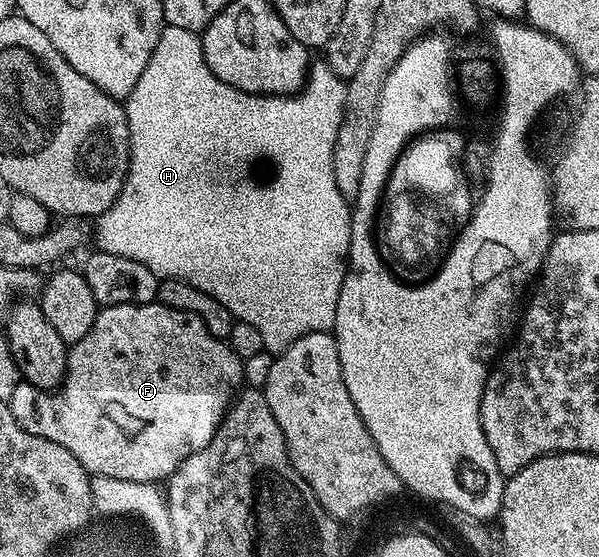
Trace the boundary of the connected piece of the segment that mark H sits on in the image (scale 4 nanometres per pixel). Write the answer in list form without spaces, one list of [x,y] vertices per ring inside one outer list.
[[[164,24],[157,39],[157,47],[153,47],[153,55],[149,55],[149,63],[145,63],[141,79],[137,79],[137,87],[133,87],[133,91],[125,98],[131,144],[127,182],[123,184],[115,202],[94,222],[94,248],[101,253],[137,259],[137,263],[145,263],[145,267],[149,267],[149,271],[153,271],[157,278],[184,281],[189,283],[189,287],[197,287],[197,291],[205,291],[205,295],[213,295],[213,299],[224,305],[236,321],[250,323],[261,334],[264,350],[272,355],[284,353],[301,335],[334,330],[337,295],[341,295],[341,283],[347,274],[347,262],[351,255],[352,206],[341,195],[341,191],[337,191],[337,179],[333,179],[333,143],[337,143],[346,94],[346,80],[338,77],[323,59],[310,66],[303,88],[294,95],[268,97],[262,93],[246,93],[237,87],[229,87],[229,83],[221,83],[221,79],[209,71],[200,34]]]

